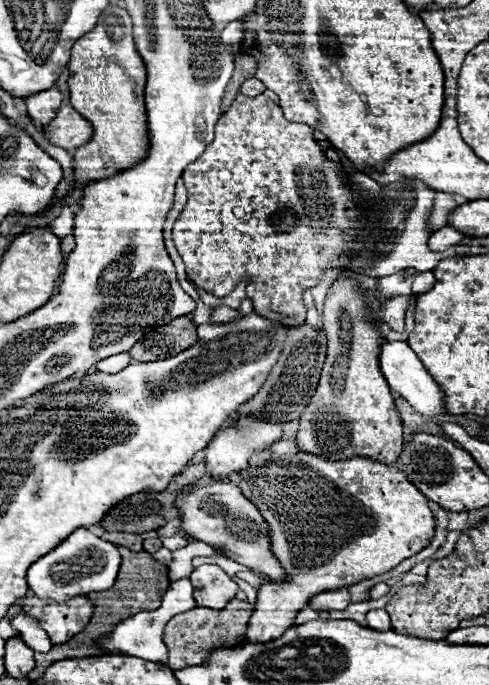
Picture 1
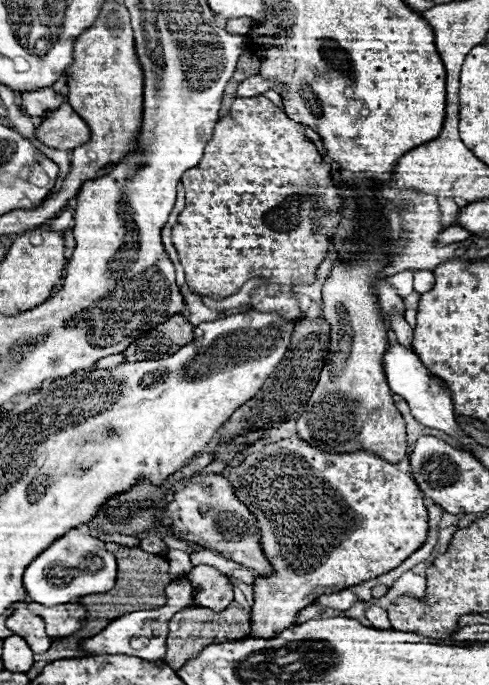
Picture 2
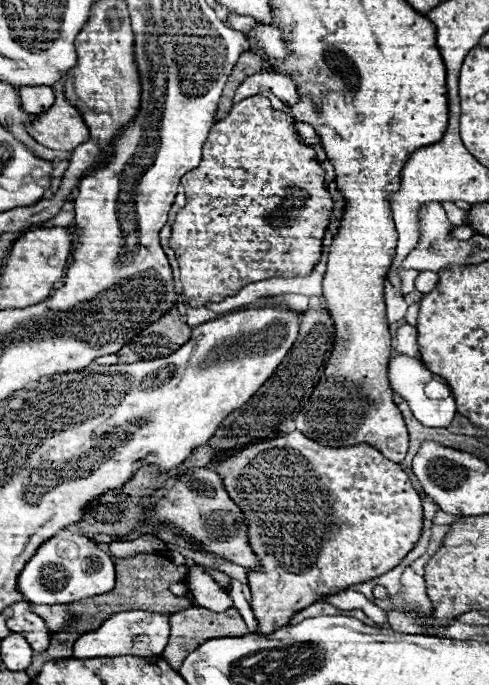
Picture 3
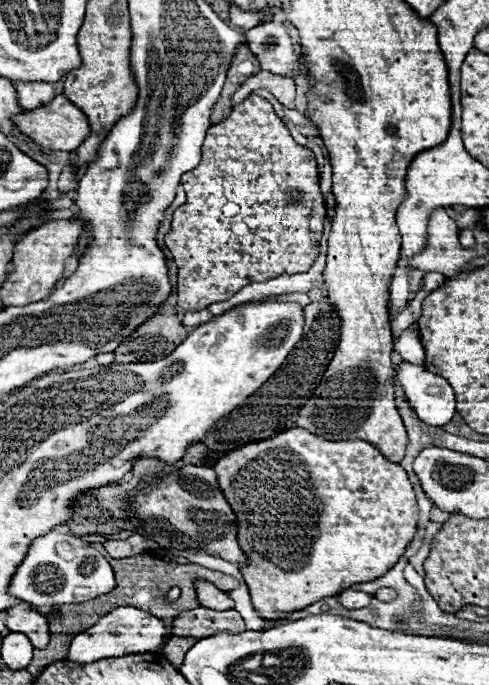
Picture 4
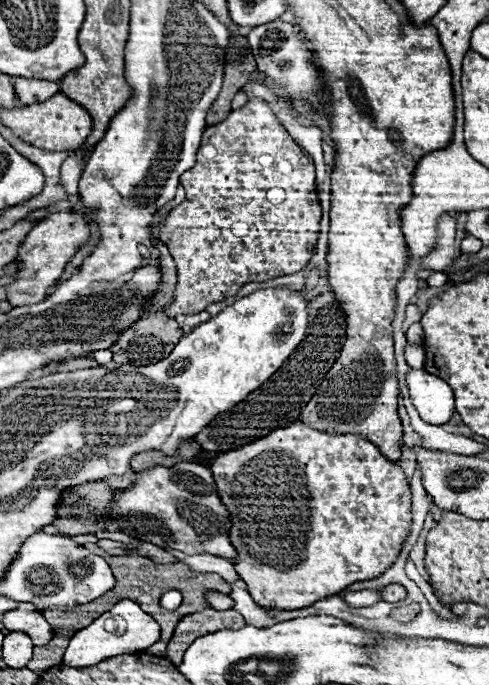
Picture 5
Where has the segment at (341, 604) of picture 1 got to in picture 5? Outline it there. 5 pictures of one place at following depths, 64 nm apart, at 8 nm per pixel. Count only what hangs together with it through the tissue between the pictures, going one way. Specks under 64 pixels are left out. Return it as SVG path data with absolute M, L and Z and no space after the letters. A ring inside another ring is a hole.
M360 590L360 592L348 592L346 594L346 604L348 606L372 606L382 600L382 590Z

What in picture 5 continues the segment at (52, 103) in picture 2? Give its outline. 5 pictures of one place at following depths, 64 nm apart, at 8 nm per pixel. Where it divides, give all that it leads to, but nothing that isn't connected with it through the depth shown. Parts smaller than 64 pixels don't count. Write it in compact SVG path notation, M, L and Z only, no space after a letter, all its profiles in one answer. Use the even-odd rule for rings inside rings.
M14 78L14 90L22 104L36 104L48 100L50 96L60 92L56 82L48 80L28 80L28 78Z

